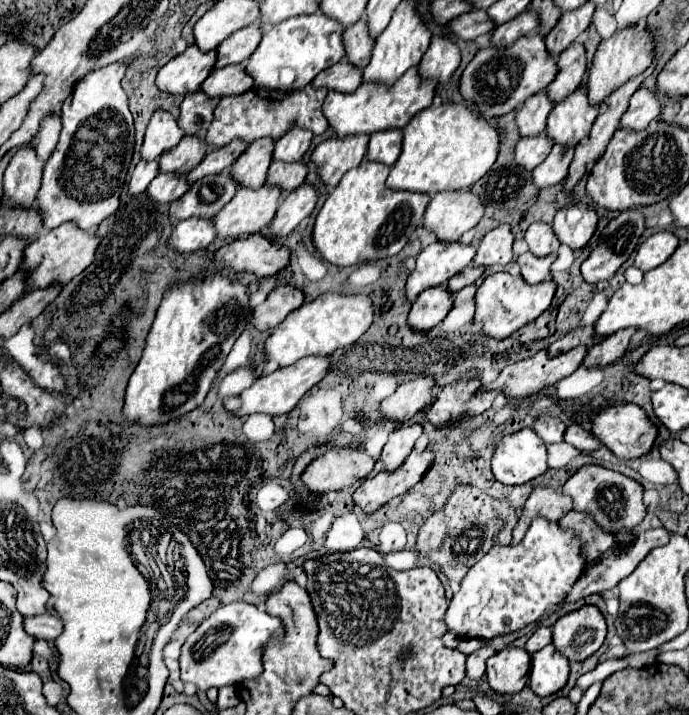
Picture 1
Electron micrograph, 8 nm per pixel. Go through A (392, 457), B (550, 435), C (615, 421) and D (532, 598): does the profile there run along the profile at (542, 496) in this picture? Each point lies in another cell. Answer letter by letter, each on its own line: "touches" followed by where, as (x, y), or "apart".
A: apart
B: apart
C: apart
D: touches (530, 525)

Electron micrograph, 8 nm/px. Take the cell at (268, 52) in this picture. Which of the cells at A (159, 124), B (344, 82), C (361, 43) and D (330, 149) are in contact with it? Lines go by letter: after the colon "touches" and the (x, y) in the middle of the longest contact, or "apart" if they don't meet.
A: apart
B: touches (325, 69)
C: touches (342, 43)
D: apart

